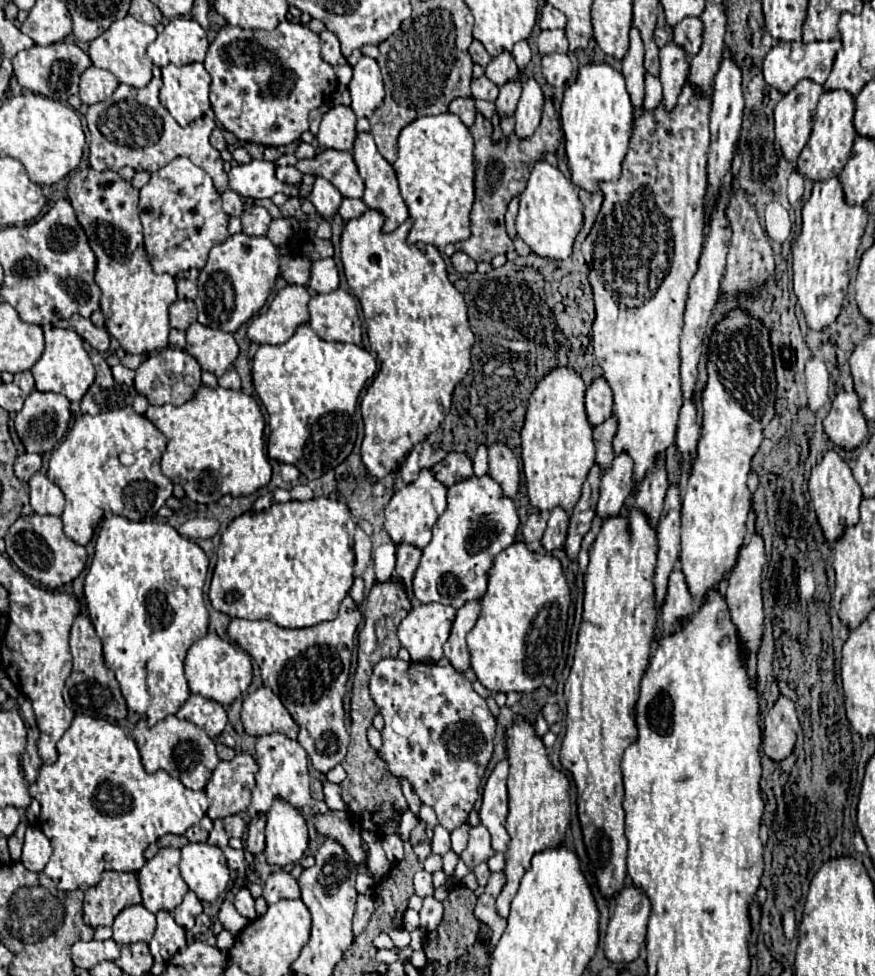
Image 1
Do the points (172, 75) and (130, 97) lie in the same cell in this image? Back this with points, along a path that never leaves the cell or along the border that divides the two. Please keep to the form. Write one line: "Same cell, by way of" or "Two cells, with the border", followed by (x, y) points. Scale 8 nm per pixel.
Two cells, with the border (162, 77), (163, 86), (159, 93), (160, 102), (162, 106), (168, 109), (172, 118), (180, 126), (186, 127), (194, 120), (210, 114)

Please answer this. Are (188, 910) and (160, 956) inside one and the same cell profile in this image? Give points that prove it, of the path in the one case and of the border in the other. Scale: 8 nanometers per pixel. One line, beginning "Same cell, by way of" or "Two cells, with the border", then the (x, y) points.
Two cells, with the border (172, 913), (172, 916), (174, 917), (176, 924), (179, 924), (180, 926), (182, 926), (182, 928), (185, 928), (185, 931), (187, 933)

